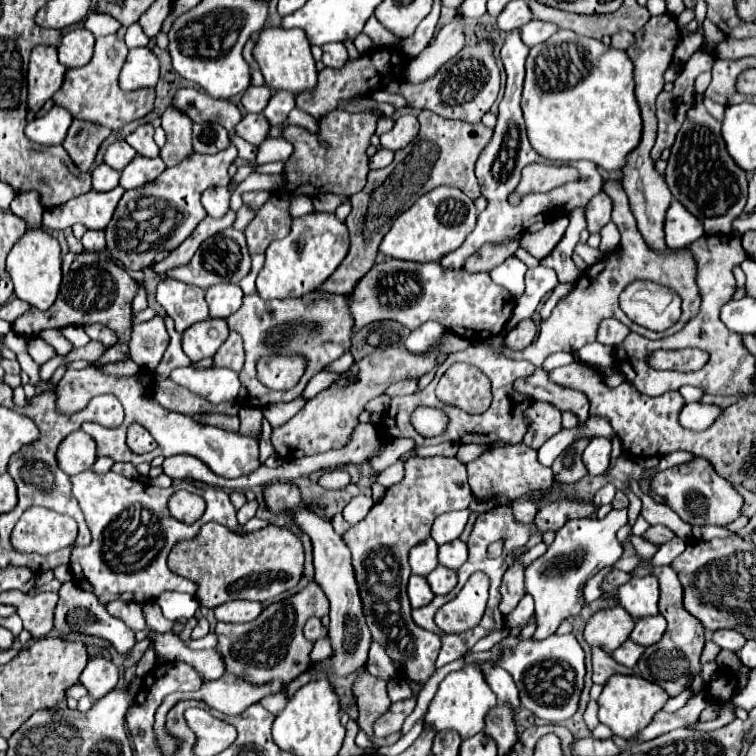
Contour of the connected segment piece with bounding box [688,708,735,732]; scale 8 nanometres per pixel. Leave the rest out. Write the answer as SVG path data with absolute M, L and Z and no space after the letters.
M723 708L721 709L719 716L715 720L705 723L698 721L697 723L690 725L688 728L708 732L723 727L732 722L734 719L734 713L730 709Z

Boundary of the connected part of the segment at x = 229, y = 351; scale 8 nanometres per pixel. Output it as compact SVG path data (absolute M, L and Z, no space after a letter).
M235 330L229 332L229 338L217 350L213 360L215 360L215 366L227 366L237 372L243 368L243 340Z

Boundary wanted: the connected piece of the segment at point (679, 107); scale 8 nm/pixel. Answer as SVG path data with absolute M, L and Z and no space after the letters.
M697 50L691 60L681 68L673 92L661 92L657 96L657 120L659 120L659 134L657 142L651 150L653 160L661 156L665 148L669 148L675 140L675 134L679 132L687 110L695 104L695 92L693 92L693 82L701 72L711 70L715 62L715 54L707 50Z

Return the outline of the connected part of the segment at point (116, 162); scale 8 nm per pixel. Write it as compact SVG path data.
M119 140L119 142L113 142L113 144L107 148L107 152L105 152L105 162L107 162L111 168L121 170L121 168L127 166L127 162L133 160L135 154L137 154L137 152L135 152L125 140Z

